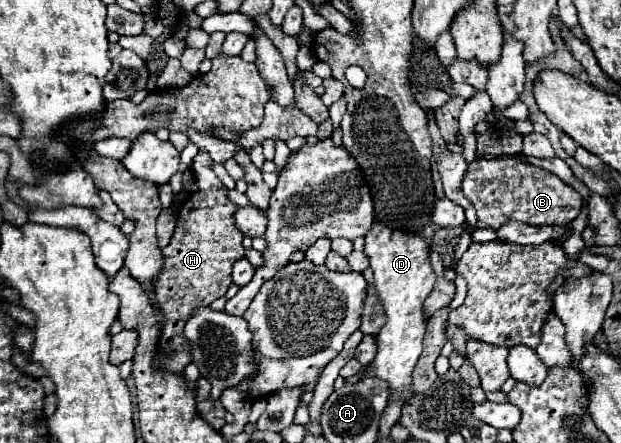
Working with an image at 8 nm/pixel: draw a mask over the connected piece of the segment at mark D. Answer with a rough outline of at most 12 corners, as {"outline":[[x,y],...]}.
{"outline":[[375,222],[365,234],[387,324],[367,376],[409,398],[435,286],[429,244]]}

